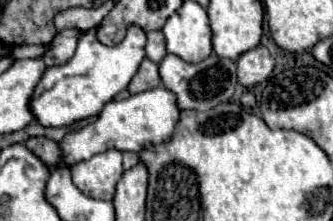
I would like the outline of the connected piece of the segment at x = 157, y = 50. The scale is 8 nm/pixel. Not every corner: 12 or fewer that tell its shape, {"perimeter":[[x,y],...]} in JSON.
{"perimeter":[[161,31],[147,33],[147,59],[159,63],[165,51]]}

